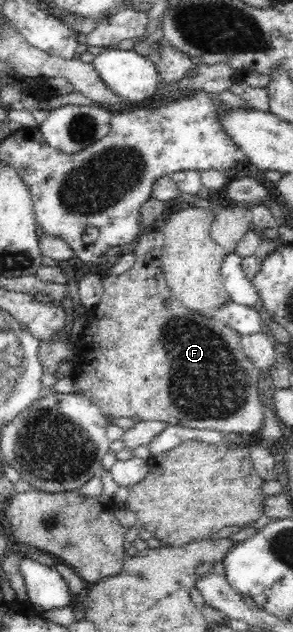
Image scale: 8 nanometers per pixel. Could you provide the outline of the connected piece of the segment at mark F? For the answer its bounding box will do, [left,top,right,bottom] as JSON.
[72,227,265,438]

